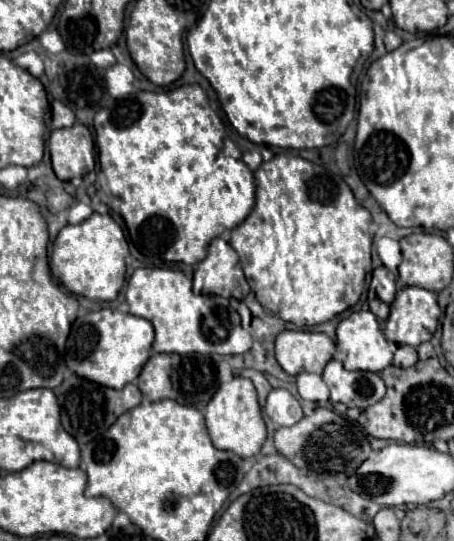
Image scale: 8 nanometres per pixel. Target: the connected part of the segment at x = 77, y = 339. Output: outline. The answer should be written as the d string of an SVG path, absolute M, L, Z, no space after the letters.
M118 309L92 311L72 323L66 343L66 365L88 381L112 389L122 389L126 383L132 383L140 375L144 363L150 357L152 341L154 327L150 321L130 313L120 313Z

